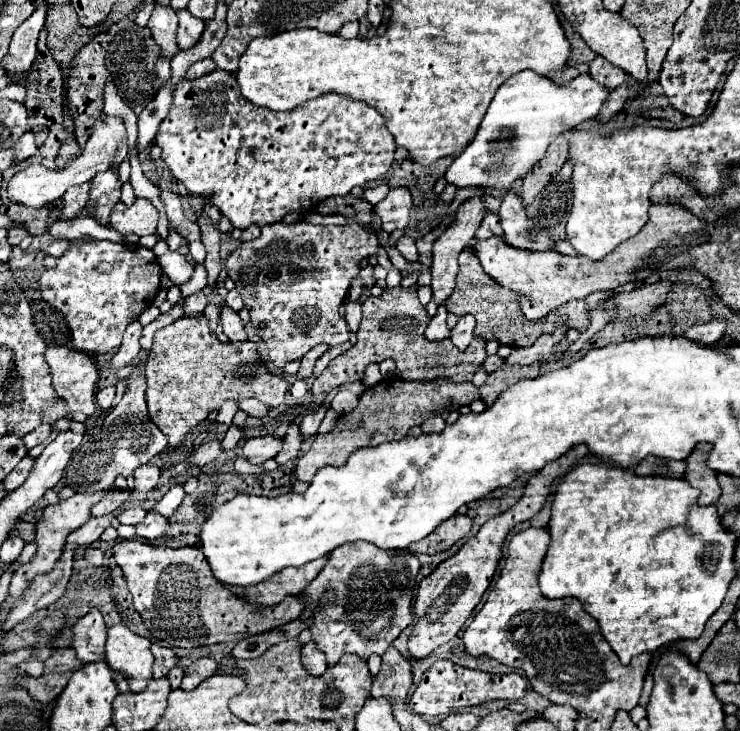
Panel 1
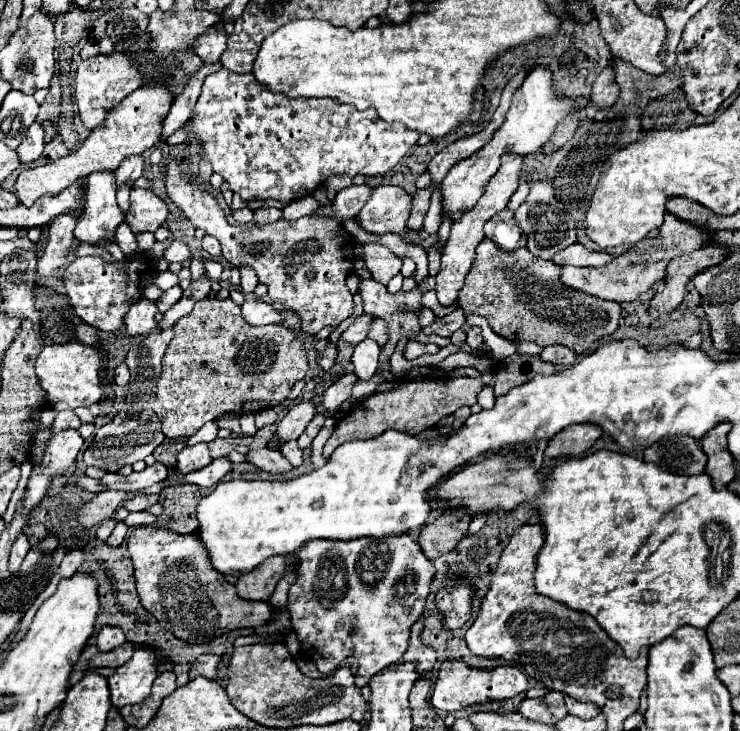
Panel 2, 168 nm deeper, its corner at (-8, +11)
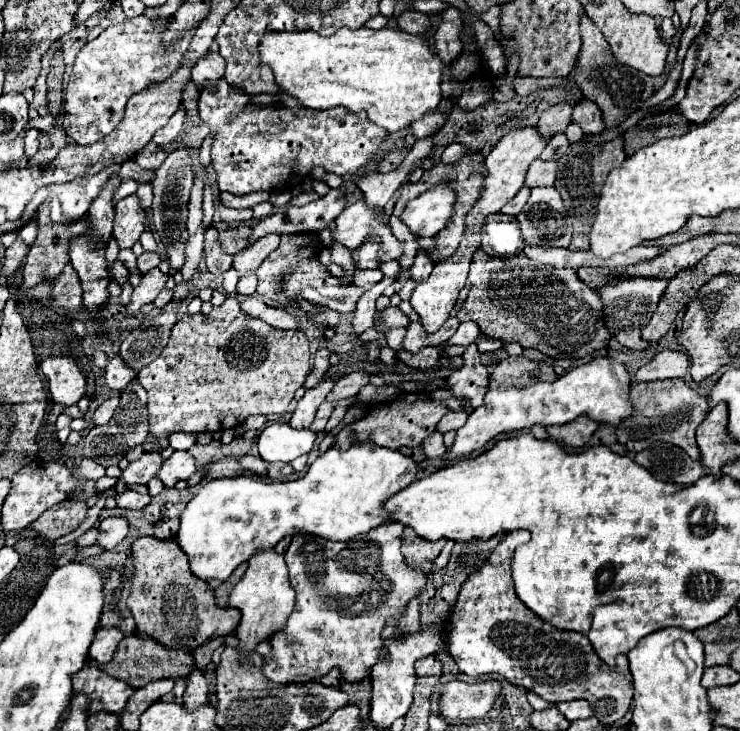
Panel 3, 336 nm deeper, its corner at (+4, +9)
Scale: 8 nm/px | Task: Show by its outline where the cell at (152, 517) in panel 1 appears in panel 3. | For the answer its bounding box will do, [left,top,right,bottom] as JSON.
[96,518,128,550]

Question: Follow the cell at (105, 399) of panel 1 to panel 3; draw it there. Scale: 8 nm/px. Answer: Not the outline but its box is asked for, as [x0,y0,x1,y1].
[106,356,134,390]

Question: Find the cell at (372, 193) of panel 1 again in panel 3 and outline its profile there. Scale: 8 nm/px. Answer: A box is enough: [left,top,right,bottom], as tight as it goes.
[250,188,348,244]

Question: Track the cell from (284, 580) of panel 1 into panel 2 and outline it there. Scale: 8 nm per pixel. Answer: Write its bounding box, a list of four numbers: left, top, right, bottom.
[236,556,286,602]

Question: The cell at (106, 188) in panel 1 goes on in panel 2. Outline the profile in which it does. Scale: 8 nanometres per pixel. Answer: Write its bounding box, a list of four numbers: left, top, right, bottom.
[74,172,124,246]

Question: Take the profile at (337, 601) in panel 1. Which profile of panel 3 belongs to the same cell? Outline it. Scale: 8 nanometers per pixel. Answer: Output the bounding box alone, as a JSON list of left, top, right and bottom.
[264,522,426,684]

